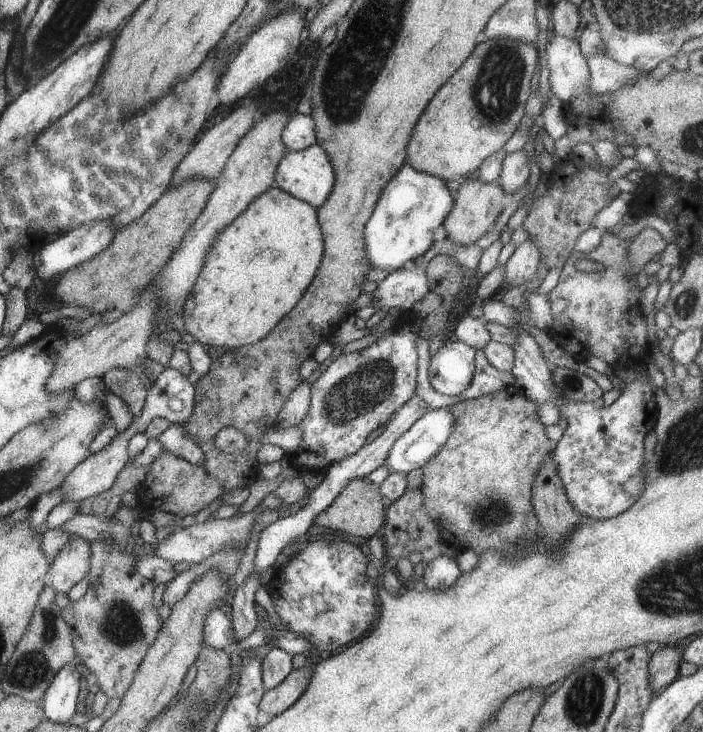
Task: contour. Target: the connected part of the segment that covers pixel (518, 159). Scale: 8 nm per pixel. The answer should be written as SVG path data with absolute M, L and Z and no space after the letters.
M518 150L506 155L502 170L494 183L498 184L500 190L504 190L508 196L512 196L527 183L529 174L528 154L524 150Z

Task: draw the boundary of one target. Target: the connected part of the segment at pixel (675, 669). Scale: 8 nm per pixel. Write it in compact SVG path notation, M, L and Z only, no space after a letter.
M676 645L661 646L651 657L649 663L649 683L654 692L668 687L679 675L683 650Z

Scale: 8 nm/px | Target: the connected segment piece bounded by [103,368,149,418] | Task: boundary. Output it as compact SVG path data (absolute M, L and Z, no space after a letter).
M115 368L104 375L103 381L110 391L119 393L129 406L133 418L142 414L149 390L141 374L132 369Z

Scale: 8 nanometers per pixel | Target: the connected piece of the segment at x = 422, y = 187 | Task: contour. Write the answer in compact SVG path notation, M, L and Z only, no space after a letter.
M406 163L386 184L372 216L364 226L364 252L374 269L396 272L410 260L424 255L434 243L434 232L444 223L455 200L438 176L416 172Z

